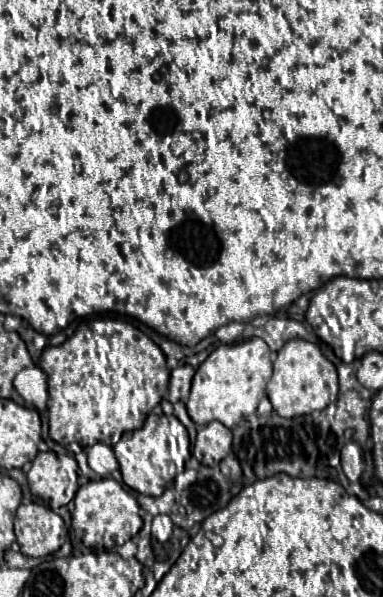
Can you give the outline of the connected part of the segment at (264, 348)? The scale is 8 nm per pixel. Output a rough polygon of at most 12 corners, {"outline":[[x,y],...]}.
{"outline":[[261,338],[221,344],[193,376],[199,426],[257,410],[273,372]]}

